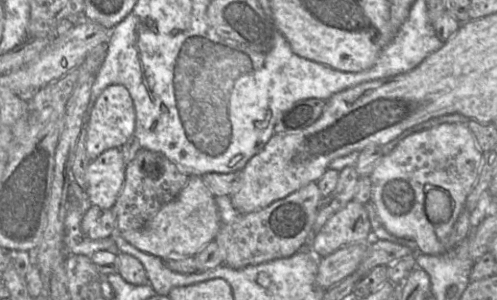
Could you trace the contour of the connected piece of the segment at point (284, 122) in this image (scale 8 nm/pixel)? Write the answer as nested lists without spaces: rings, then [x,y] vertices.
[[[317,98],[299,100],[280,116],[274,130],[278,134],[294,134],[311,126],[321,115],[325,101]]]

